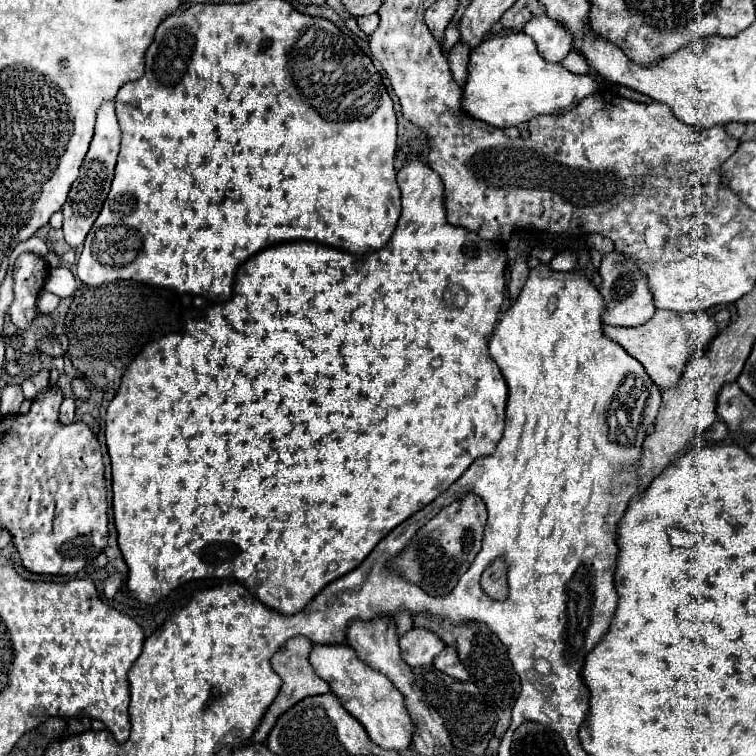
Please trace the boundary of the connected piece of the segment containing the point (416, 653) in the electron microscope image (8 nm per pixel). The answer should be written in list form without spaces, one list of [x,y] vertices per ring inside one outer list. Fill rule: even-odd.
[[[413,627],[401,637],[401,657],[411,667],[423,667],[431,665],[433,659],[441,653],[443,641],[429,629]]]

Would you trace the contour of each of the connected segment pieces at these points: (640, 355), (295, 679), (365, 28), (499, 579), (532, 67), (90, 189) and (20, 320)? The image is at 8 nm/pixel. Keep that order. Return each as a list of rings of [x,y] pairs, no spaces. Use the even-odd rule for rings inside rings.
[[[657,309],[655,315],[639,327],[603,325],[603,335],[619,343],[631,357],[635,357],[645,367],[647,375],[655,381],[655,385],[661,389],[671,389],[679,383],[691,355],[699,347],[705,347],[715,337],[717,331],[719,329],[711,317],[701,317],[697,313],[675,313],[663,309]]]
[[[291,637],[291,639],[271,657],[271,667],[273,667],[275,673],[279,673],[283,685],[281,685],[281,689],[279,689],[275,701],[271,703],[271,707],[265,711],[265,715],[263,715],[259,727],[255,729],[255,733],[253,733],[253,737],[247,741],[247,745],[249,745],[249,743],[259,743],[259,741],[265,743],[265,741],[267,741],[267,735],[271,733],[271,729],[273,729],[273,725],[277,723],[279,715],[283,715],[289,707],[293,707],[293,705],[299,703],[301,699],[311,697],[311,695],[329,693],[329,685],[327,685],[323,679],[319,679],[319,677],[315,675],[315,671],[311,669],[311,665],[309,665],[309,653],[311,653],[311,649],[313,649],[313,643],[311,643],[307,637]]]
[[[373,13],[373,15],[363,15],[363,17],[357,17],[357,23],[359,23],[359,29],[365,33],[365,35],[371,35],[375,29],[377,29],[377,23],[379,23],[379,15]]]
[[[495,559],[491,563],[491,567],[483,573],[481,585],[489,597],[497,601],[507,599],[507,563],[505,559]]]
[[[523,31],[497,35],[483,41],[469,55],[469,77],[461,93],[461,105],[473,119],[505,129],[537,115],[559,115],[573,109],[583,97],[597,93],[599,83],[591,75],[569,73],[561,63],[547,63],[537,53],[535,41]]]
[[[107,101],[97,109],[97,125],[95,125],[95,135],[91,141],[91,147],[85,155],[85,161],[81,165],[81,173],[75,179],[67,201],[63,205],[63,233],[65,233],[65,241],[71,247],[79,247],[83,245],[89,229],[93,227],[97,215],[101,213],[103,201],[107,199],[111,181],[113,181],[113,171],[115,171],[115,163],[117,163],[117,155],[119,155],[119,143],[121,143],[121,129],[115,117],[115,103]]]
[[[23,253],[15,261],[13,303],[9,305],[9,315],[19,329],[29,329],[37,315],[37,297],[43,289],[47,271],[47,263],[33,253]]]

